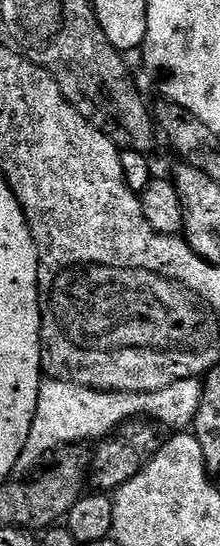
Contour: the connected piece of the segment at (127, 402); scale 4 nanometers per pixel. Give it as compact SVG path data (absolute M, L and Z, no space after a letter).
M198 377L181 379L152 393L105 393L102 389L90 389L68 381L40 380L33 427L19 456L18 468L23 471L34 469L39 459L56 447L98 442L127 421L150 419L160 426L168 425L171 431L186 430L201 407L202 394L203 381Z

